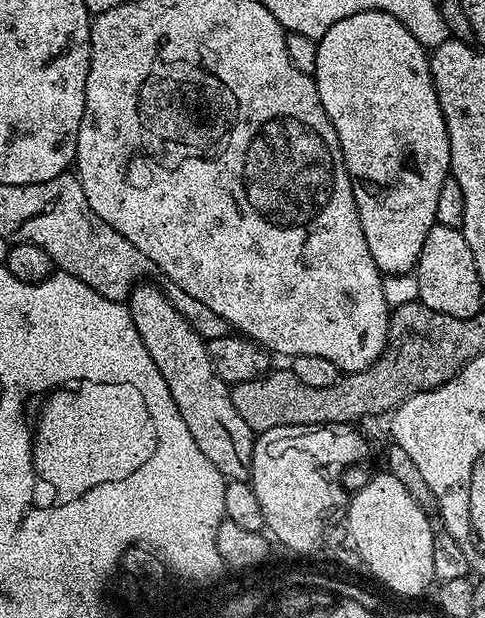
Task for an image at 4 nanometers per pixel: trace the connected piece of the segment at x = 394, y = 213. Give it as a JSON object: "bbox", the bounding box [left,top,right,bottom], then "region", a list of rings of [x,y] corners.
{"bbox":[314,10,450,274],"region":[[[378,10],[350,14],[350,18],[334,22],[334,26],[330,26],[330,30],[326,30],[326,34],[318,42],[318,66],[314,73],[318,98],[322,98],[322,106],[338,134],[342,158],[352,183],[358,218],[362,222],[362,234],[366,234],[366,246],[370,246],[370,258],[374,258],[374,262],[384,274],[411,273],[415,269],[422,254],[422,242],[426,242],[426,234],[430,234],[430,230],[437,223],[438,193],[442,191],[442,182],[450,179],[450,138],[446,134],[446,118],[442,118],[442,106],[434,90],[428,58],[429,53],[418,42],[418,38],[414,38],[414,34],[410,34],[410,30],[406,30],[406,26],[398,22],[398,18]]]}

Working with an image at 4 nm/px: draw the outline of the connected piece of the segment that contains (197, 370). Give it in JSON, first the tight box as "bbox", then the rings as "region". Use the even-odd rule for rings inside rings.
{"bbox":[126,287,256,481],"region":[[[137,287],[129,294],[126,301],[128,313],[130,318],[134,318],[134,326],[138,326],[138,334],[146,350],[150,350],[150,358],[154,358],[154,366],[158,366],[162,378],[166,378],[166,386],[170,386],[170,398],[174,398],[174,406],[178,406],[178,414],[182,414],[182,422],[186,422],[186,430],[190,430],[190,438],[194,438],[194,442],[198,442],[198,450],[202,450],[202,454],[206,454],[206,458],[210,458],[210,462],[218,466],[225,481],[248,480],[252,475],[252,455],[256,436],[252,428],[246,426],[242,414],[234,410],[230,385],[222,378],[218,378],[214,366],[210,366],[208,345],[196,333],[194,326],[190,326],[190,322],[186,322],[186,318],[182,318],[182,314],[174,310],[174,306],[163,291],[156,289],[155,292],[152,288],[144,287]]]}

